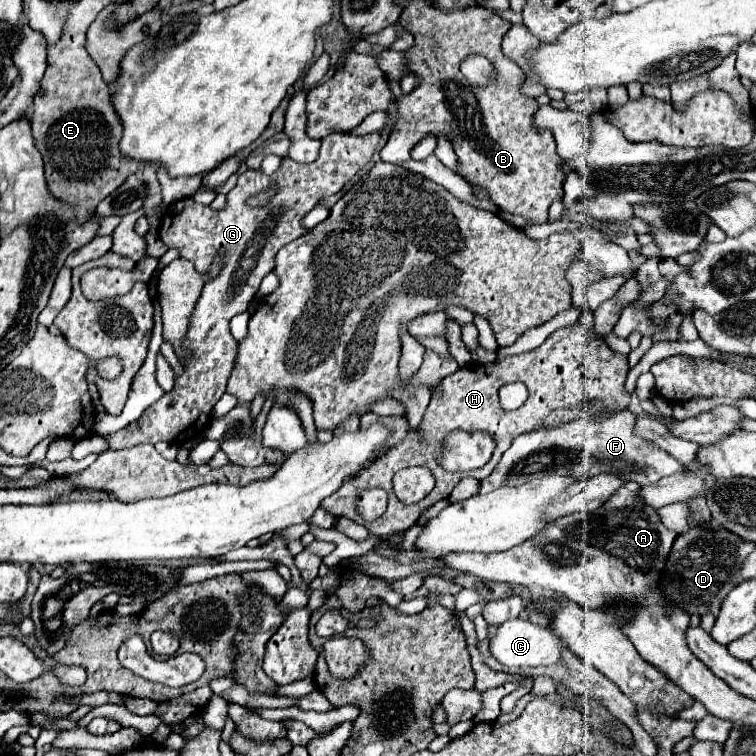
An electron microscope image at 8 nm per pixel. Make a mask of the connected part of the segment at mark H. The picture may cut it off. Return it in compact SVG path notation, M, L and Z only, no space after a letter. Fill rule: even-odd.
M580 324L560 328L540 348L534 348L532 352L526 352L526 354L510 356L500 364L494 362L490 366L484 366L484 370L482 368L460 368L458 372L446 376L440 382L438 392L432 392L432 400L424 414L420 432L410 432L410 436L406 436L402 444L398 444L396 448L388 450L378 460L374 460L368 470L364 470L356 478L348 480L340 490L334 492L334 496L328 496L326 500L322 500L320 506L328 508L328 512L332 512L334 516L344 516L358 524L364 524L370 530L370 534L374 534L374 536L404 532L418 522L418 516L422 510L426 510L428 506L432 506L434 502L438 502L442 498L448 498L452 494L454 486L466 476L466 472L446 472L440 464L440 456L444 450L444 438L450 432L480 430L480 432L486 432L492 436L492 440L496 442L492 458L482 468L470 472L476 480L484 480L486 476L492 474L500 456L504 454L504 450L508 450L508 446L512 444L512 440L516 436L532 432L540 424L544 424L544 428L552 428L556 424L574 420L574 418L594 418L598 414L590 412L586 408L588 402L592 402L592 400L614 398L616 410L628 408L630 398L624 394L624 380L626 380L628 370L630 368L628 368L628 362L624 356L614 354L594 330L586 330ZM508 382L524 382L530 392L524 406L520 406L518 410L512 410L512 412L504 410L498 402L498 388ZM410 466L426 466L434 474L436 486L424 500L406 506L392 492L392 476L398 470L410 468ZM370 488L388 490L388 508L374 522L366 522L356 512L356 498L364 490L370 490Z

